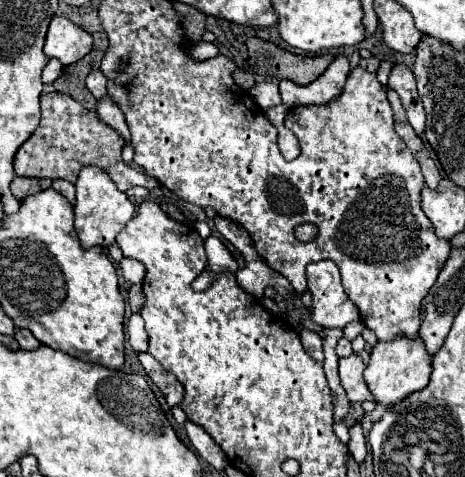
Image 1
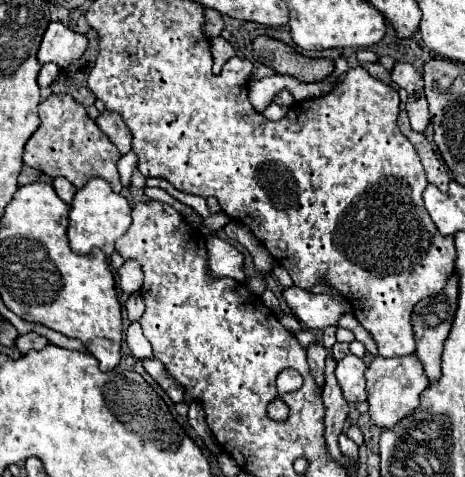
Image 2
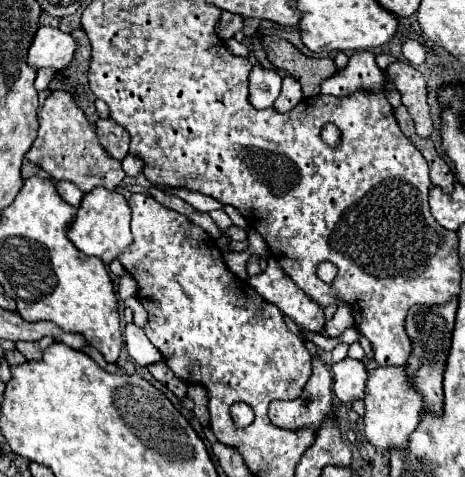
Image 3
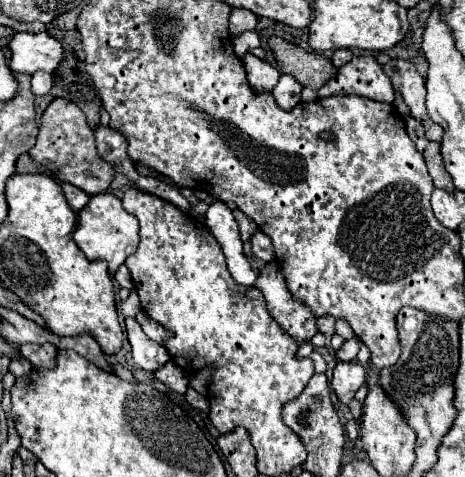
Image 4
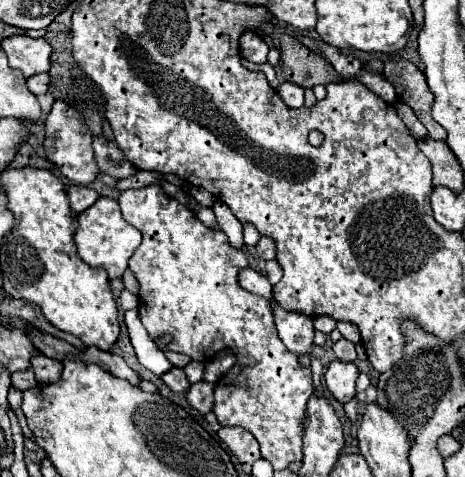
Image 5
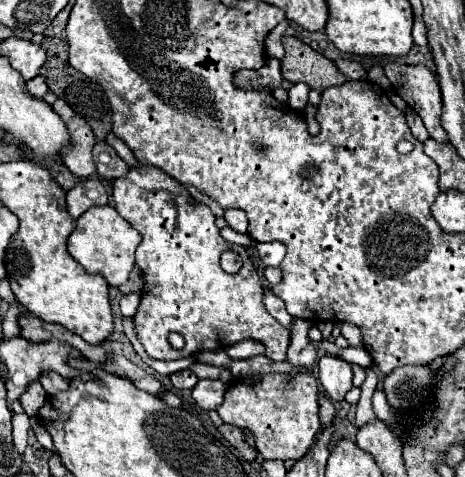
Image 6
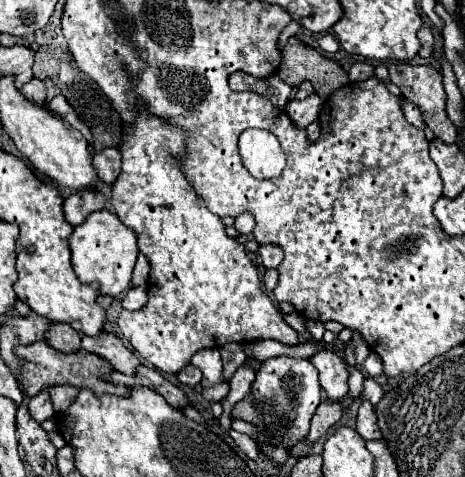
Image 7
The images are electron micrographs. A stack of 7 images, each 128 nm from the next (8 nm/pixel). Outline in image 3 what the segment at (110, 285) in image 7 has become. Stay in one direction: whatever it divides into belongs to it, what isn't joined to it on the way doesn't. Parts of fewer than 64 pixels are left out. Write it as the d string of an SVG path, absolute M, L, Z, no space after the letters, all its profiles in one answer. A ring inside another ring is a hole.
M94 188L92 192L84 194L78 212L68 226L66 232L68 240L86 256L98 256L108 266L124 248L132 244L130 234L130 206L126 198L118 192L110 192L106 188Z

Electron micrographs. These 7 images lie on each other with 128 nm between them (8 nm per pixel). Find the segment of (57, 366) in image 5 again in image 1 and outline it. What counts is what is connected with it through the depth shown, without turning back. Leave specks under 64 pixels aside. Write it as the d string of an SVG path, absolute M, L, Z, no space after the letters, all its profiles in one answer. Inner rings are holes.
M16 328L14 330L14 338L16 338L18 346L24 348L24 350L36 350L40 346L40 342L32 336L32 332L28 332L28 329Z

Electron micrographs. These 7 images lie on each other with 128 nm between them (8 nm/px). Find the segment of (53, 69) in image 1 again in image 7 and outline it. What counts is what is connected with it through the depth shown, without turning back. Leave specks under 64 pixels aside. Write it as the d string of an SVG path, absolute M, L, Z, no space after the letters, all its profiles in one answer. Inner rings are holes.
M32 78L28 84L24 84L24 88L20 88L22 94L26 98L30 98L32 102L36 104L46 104L46 88L44 88L44 82L38 80L38 78Z

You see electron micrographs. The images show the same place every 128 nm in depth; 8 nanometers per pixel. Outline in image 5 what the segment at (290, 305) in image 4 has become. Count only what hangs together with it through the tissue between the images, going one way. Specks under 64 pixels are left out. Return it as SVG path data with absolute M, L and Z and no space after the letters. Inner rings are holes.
M274 298L270 300L274 324L278 328L280 340L290 352L296 354L310 354L312 352L312 338L314 338L314 322L310 316L304 316L300 312L284 310Z

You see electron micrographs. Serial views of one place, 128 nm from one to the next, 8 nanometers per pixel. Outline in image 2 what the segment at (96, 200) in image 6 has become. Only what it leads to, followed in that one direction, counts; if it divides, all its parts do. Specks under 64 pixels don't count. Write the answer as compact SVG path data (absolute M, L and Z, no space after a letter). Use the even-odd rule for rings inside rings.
M56 178L52 186L54 186L56 194L58 194L66 204L72 202L72 198L74 198L74 194L76 194L76 188L74 188L66 178Z

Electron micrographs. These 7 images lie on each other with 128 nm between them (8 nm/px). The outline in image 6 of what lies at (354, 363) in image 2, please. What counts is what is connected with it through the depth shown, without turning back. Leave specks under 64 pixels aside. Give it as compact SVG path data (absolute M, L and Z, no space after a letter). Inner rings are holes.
M322 356L318 362L320 384L332 402L344 400L352 388L352 366L336 356Z

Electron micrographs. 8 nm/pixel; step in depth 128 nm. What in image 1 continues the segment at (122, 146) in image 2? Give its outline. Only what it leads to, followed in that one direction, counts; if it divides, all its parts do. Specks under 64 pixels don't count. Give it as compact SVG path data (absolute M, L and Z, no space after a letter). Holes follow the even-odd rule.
M104 96L104 98L98 102L96 110L98 110L98 116L100 116L100 120L102 120L104 124L108 124L108 126L114 128L116 132L120 132L120 136L122 136L126 142L130 140L130 130L128 130L128 124L126 124L126 120L124 120L124 114L122 114L122 110L118 108L118 104L116 104L110 96Z

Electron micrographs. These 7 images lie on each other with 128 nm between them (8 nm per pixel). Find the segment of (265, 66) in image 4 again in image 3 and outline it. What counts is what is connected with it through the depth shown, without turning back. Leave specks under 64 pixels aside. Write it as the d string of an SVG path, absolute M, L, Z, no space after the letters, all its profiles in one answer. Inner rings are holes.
M254 66L250 72L250 104L258 110L272 108L278 92L280 92L282 78L276 70L264 70Z

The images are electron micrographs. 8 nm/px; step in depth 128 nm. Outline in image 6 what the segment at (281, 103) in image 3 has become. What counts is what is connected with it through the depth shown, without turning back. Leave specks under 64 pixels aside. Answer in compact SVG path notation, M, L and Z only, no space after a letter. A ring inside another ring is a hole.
M294 84L288 88L288 104L294 110L304 110L304 106L308 104L308 92L310 88L306 84Z

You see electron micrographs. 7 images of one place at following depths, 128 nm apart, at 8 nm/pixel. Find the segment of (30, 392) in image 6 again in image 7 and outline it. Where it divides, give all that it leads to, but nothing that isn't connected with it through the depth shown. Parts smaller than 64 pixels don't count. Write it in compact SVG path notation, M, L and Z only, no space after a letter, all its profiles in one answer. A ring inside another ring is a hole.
M48 390L44 392L38 392L34 398L30 398L28 402L28 412L32 418L36 418L40 424L48 418L54 416L54 408L52 408L52 400L50 400L50 394Z

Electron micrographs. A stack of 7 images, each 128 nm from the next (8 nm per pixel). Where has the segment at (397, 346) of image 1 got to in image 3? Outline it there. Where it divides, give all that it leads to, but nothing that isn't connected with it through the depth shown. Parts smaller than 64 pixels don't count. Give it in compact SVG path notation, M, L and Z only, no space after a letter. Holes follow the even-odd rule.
M378 366L368 372L366 382L366 414L364 414L364 430L370 444L374 444L380 450L390 448L408 448L408 436L414 432L414 428L420 422L422 406L420 392L408 384L408 376L404 376L404 366Z

